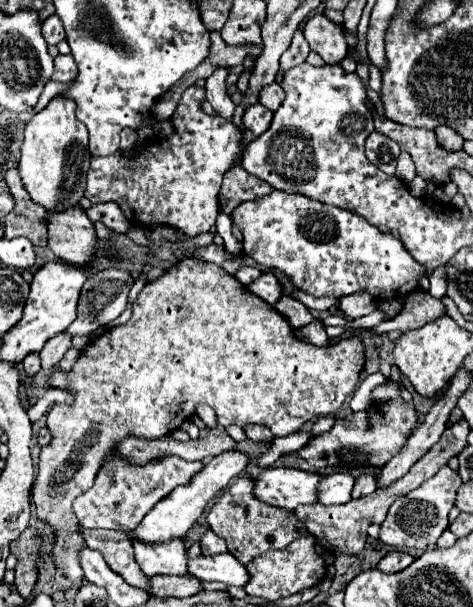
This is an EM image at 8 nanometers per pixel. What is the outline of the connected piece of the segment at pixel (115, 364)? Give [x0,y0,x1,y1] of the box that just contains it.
[32,260,364,582]

